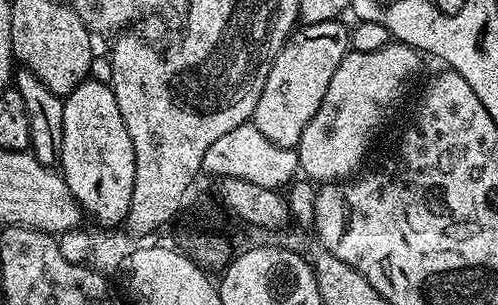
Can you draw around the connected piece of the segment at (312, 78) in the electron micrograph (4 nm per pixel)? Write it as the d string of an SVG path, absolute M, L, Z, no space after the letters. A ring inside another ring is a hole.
M337 19L299 27L279 50L278 57L272 62L272 70L268 70L268 82L264 82L260 102L256 102L252 117L252 122L268 142L276 142L281 148L297 149L304 126L308 126L312 114L320 110L324 90L328 90L336 66L340 66L350 48L350 33L347 25L342 23Z

